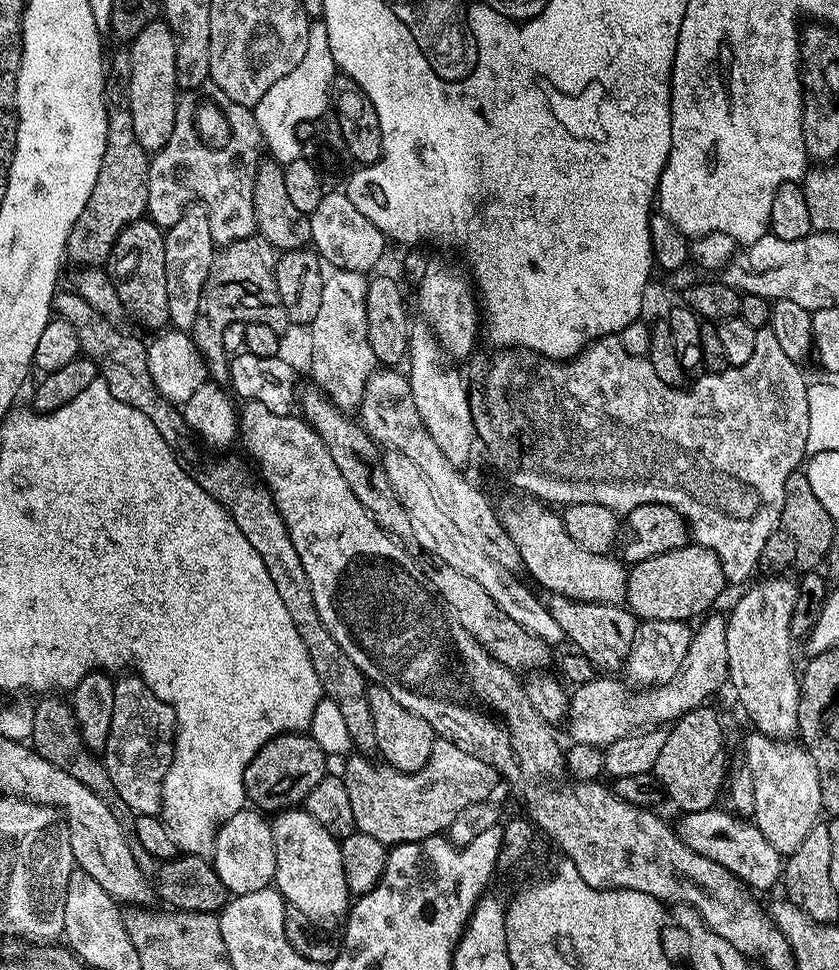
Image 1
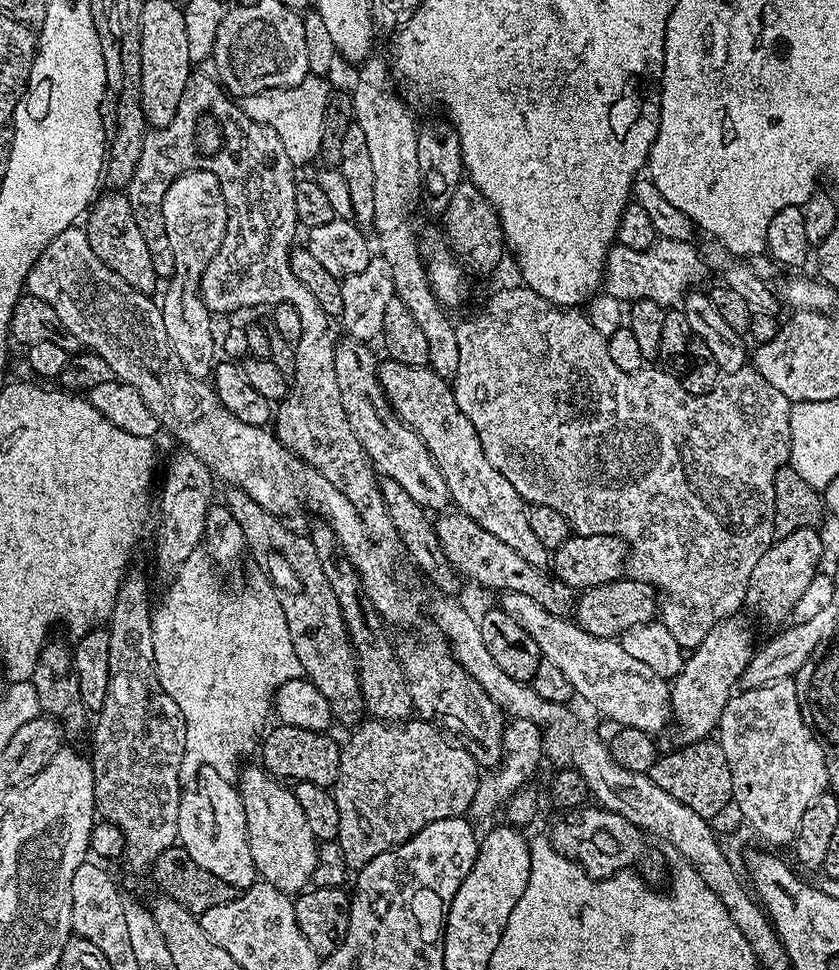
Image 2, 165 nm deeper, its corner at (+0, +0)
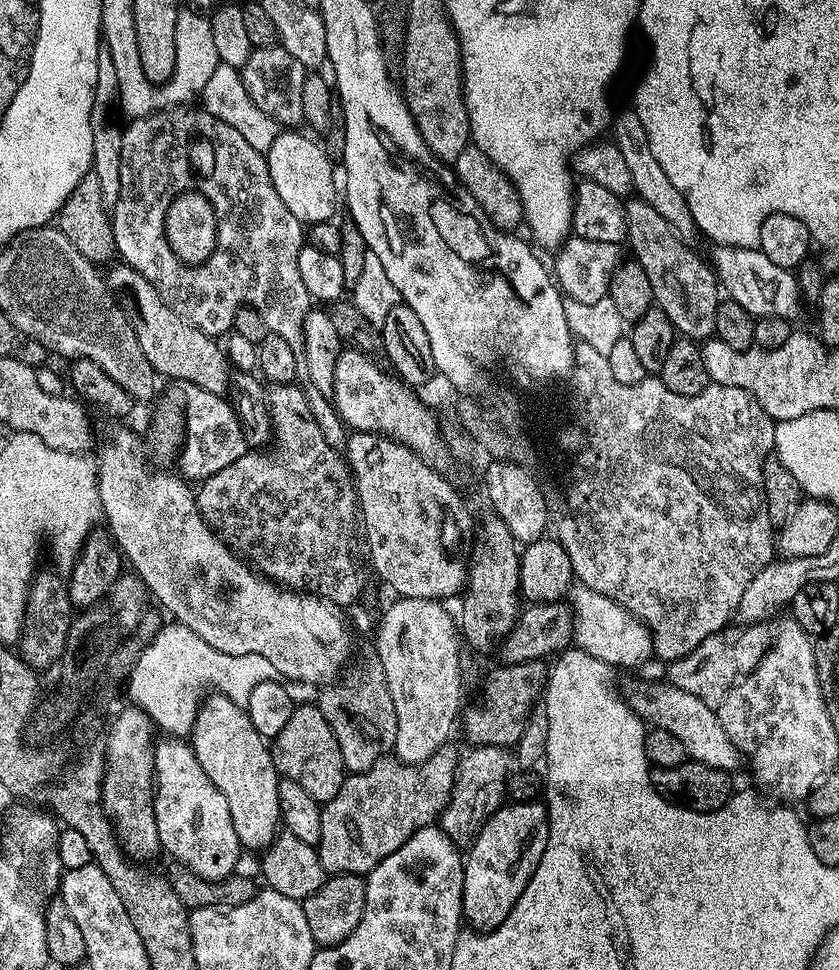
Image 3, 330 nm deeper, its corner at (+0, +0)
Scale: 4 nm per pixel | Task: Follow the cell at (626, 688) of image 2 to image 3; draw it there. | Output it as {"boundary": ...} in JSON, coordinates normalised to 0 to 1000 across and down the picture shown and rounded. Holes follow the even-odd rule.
{"boundary":[[[758,705],[746,713],[747,724],[759,738],[774,747],[799,753],[828,787],[858,792],[869,798],[876,797],[876,792],[884,788],[884,780],[875,765],[865,761],[855,731],[818,711],[788,705]]]}

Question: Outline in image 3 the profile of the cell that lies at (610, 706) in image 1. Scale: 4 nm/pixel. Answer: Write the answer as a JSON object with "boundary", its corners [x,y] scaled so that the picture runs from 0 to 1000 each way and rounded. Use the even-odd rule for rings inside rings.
{"boundary":[[[566,768],[545,782],[541,810],[534,830],[524,839],[523,853],[547,874],[559,873],[573,851],[595,834],[602,826],[604,792],[598,786],[600,772],[594,769]]]}

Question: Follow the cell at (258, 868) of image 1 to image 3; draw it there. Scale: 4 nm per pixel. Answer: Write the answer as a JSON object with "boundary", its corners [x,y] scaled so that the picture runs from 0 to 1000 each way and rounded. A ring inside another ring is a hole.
{"boundary":[[[195,761],[185,768],[184,777],[184,843],[188,849],[188,864],[192,875],[205,881],[206,888],[222,892],[241,905],[247,907],[268,907],[282,898],[281,890],[286,887],[288,875],[284,868],[284,860],[279,860],[279,847],[274,847],[274,831],[269,831],[269,823],[265,823],[265,814],[246,802],[246,794],[236,790],[236,781],[231,777],[228,766],[219,767],[215,761]]]}

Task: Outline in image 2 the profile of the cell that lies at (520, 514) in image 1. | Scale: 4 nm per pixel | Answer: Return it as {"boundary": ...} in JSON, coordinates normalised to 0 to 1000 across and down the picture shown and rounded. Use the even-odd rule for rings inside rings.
{"boundary":[[[466,369],[454,370],[451,382],[458,407],[467,418],[468,425],[482,436],[491,438],[492,443],[503,452],[503,456],[520,473],[522,485],[527,485],[527,493],[532,493],[532,499],[539,510],[538,519],[565,538],[570,538],[574,546],[584,546],[589,555],[595,555],[615,570],[622,571],[627,579],[632,579],[638,586],[647,587],[654,580],[656,569],[646,563],[646,559],[641,559],[636,546],[632,546],[627,516],[617,509],[617,505],[613,505],[613,501],[608,501],[608,497],[603,497],[603,493],[598,493],[598,489],[594,489],[594,485],[589,485],[584,472],[579,472],[579,464],[574,464],[574,456],[570,456],[570,443],[565,443],[565,439],[560,439],[560,431],[555,431],[555,427],[546,423],[538,395],[530,389],[522,387],[516,379],[484,377]]]}

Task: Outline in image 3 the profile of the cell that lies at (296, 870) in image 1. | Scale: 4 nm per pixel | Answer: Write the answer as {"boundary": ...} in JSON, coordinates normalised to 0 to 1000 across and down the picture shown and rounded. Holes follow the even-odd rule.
{"boundary":[[[248,715],[240,721],[235,729],[226,766],[236,781],[236,790],[246,794],[246,802],[250,802],[250,806],[255,806],[260,814],[265,814],[265,823],[269,823],[269,831],[274,831],[274,847],[279,847],[279,860],[284,860],[287,875],[318,874],[329,865],[336,849],[331,831],[331,810],[336,801],[324,785],[321,764],[312,757],[308,757],[308,753],[303,753],[303,744],[298,744],[294,733],[287,727],[268,718]]]}

